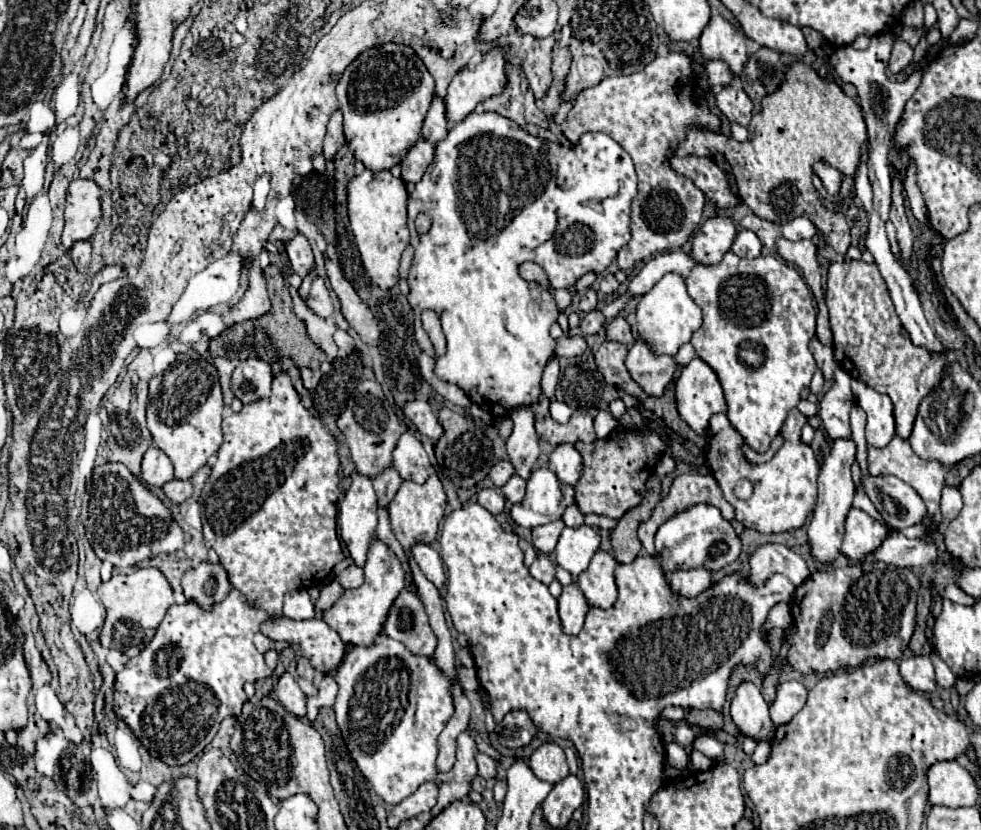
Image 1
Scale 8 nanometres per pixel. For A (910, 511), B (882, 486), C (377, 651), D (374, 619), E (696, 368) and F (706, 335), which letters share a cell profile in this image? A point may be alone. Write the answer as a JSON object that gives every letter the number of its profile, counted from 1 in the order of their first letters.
{"A":1,"B":1,"C":2,"D":3,"E":4,"F":5}

